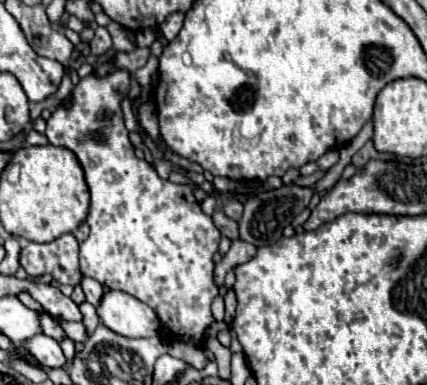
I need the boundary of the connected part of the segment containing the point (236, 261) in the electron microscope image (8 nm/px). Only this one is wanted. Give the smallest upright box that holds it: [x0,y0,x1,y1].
[216,241,256,283]

